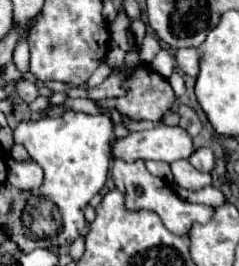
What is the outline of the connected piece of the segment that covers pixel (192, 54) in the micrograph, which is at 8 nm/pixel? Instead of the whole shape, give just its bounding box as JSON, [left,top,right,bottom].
[175,47,199,77]

